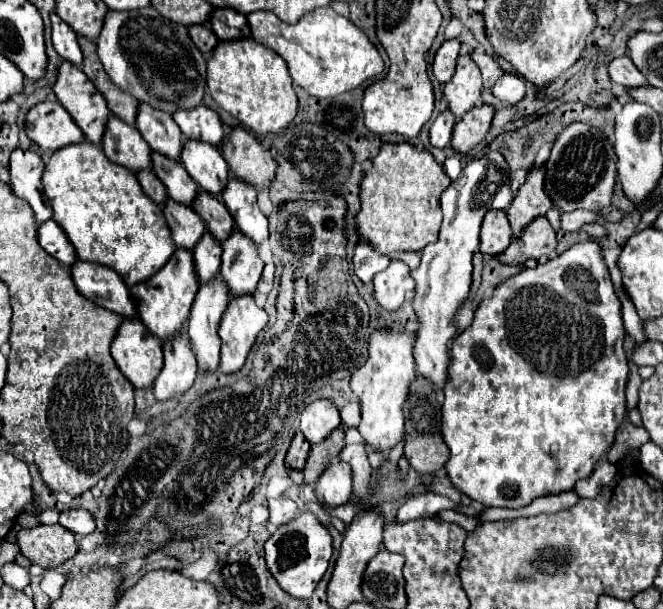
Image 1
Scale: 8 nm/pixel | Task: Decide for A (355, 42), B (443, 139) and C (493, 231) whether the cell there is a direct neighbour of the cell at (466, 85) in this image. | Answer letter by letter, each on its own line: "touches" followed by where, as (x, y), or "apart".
A: apart
B: touches (451, 112)
C: apart

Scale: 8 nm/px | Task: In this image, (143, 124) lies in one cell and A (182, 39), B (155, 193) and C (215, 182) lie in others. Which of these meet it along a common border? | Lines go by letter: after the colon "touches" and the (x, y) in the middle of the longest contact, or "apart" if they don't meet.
A: touches (155, 108)
B: apart
C: touches (182, 150)

